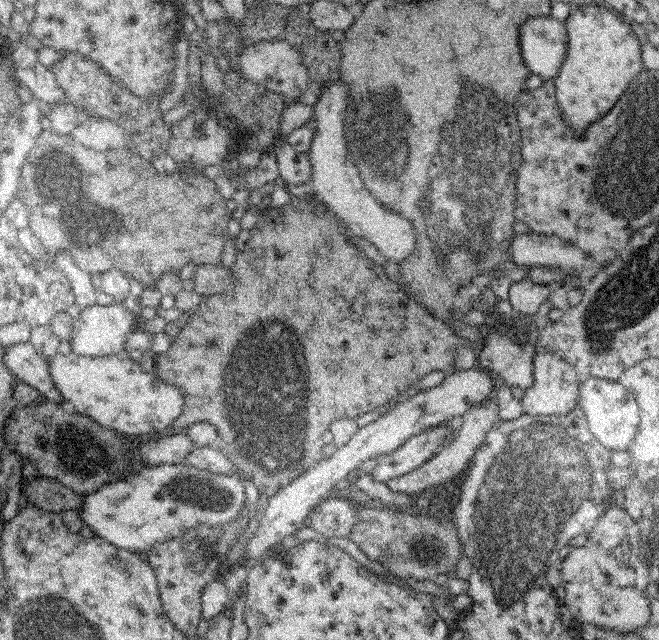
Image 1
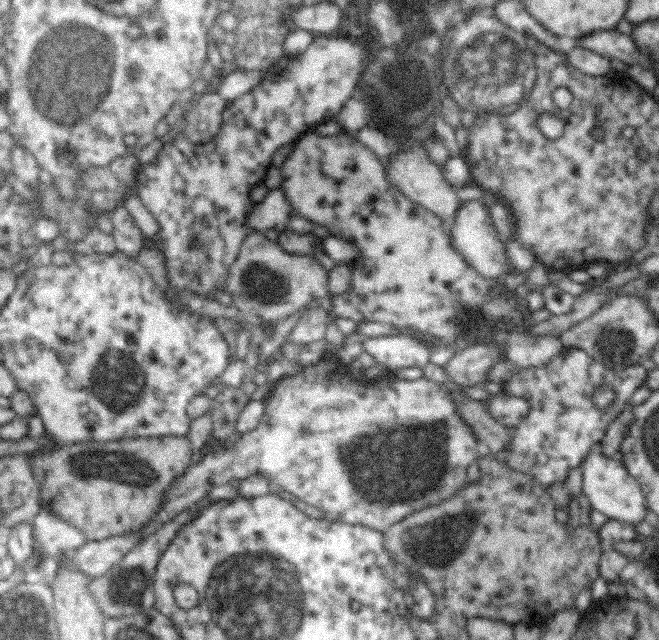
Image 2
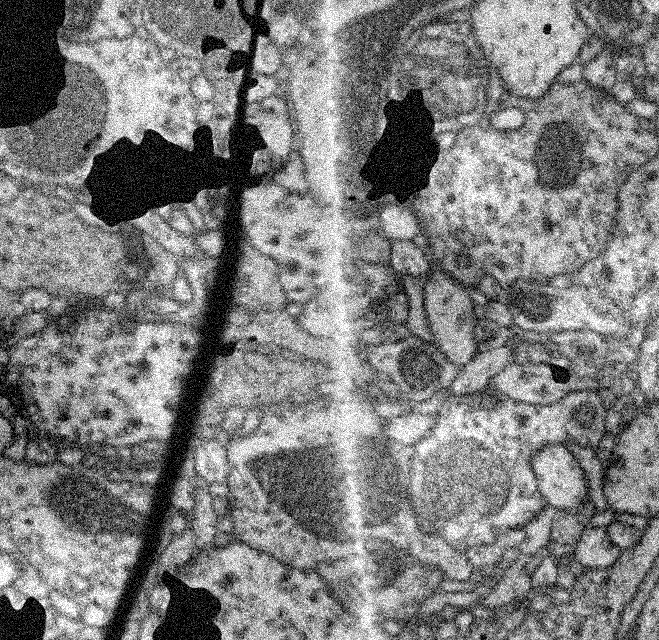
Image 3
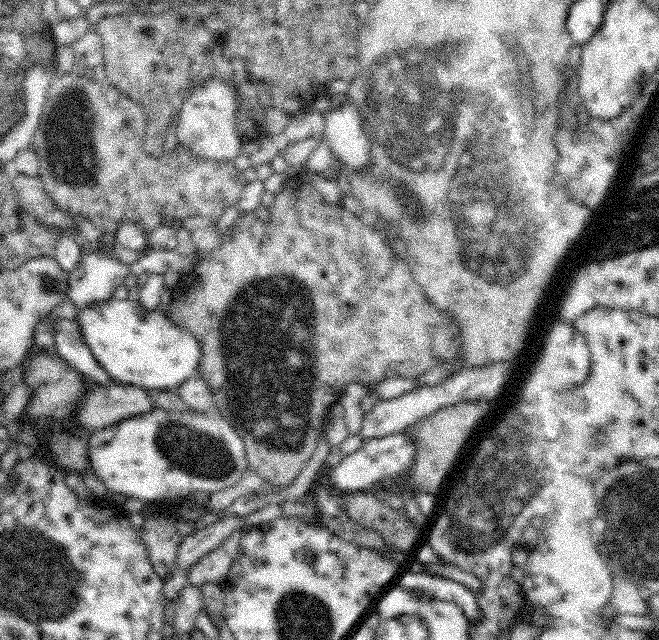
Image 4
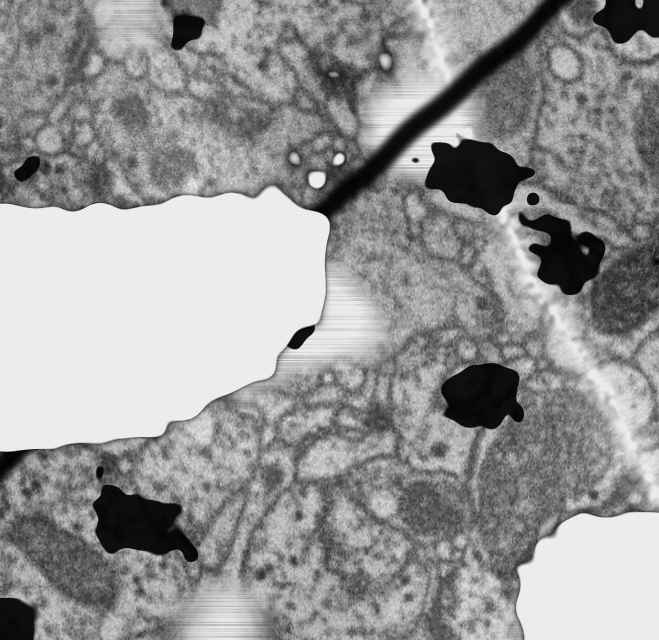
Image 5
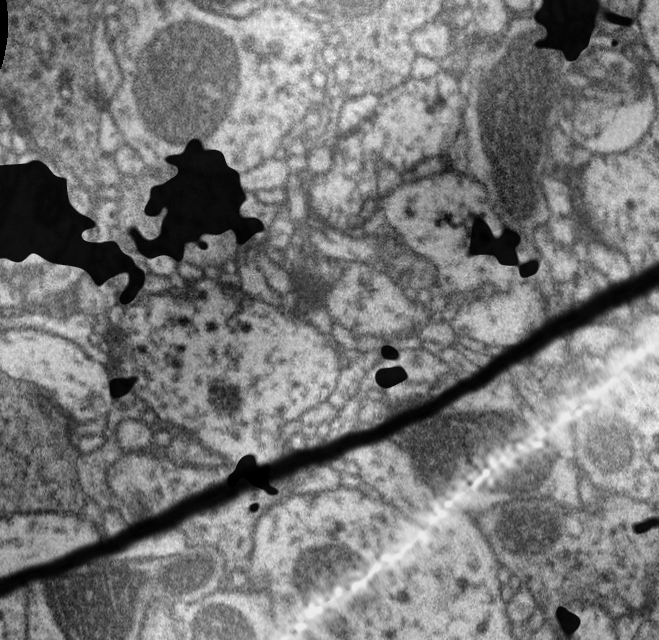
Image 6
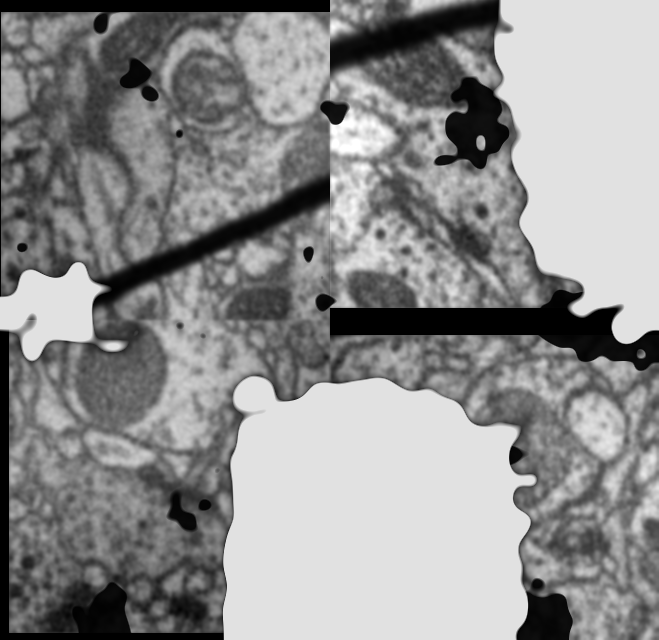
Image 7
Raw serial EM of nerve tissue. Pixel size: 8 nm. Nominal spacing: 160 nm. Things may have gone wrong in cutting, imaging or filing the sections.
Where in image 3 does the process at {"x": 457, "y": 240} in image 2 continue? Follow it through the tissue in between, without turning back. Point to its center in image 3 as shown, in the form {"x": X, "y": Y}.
{"x": 450, "y": 314}

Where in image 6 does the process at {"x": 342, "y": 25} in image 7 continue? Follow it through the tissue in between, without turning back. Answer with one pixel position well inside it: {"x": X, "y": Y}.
{"x": 83, "y": 388}

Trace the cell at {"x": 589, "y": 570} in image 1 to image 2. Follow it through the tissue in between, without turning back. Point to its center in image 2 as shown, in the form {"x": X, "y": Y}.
{"x": 368, "y": 453}

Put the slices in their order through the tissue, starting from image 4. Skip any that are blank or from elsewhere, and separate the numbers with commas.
4, 1, 5, 7, 3, 6, 2

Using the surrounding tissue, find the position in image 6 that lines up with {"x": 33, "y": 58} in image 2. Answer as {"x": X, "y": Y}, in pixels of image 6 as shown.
{"x": 148, "y": 66}

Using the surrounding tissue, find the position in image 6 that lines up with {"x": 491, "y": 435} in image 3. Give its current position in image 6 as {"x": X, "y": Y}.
{"x": 632, "y": 404}

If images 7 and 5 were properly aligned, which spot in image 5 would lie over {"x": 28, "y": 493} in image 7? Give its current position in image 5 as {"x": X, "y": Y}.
{"x": 91, "y": 116}

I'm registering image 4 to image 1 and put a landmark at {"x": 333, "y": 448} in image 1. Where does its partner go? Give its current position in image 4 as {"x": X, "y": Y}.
{"x": 335, "y": 422}

